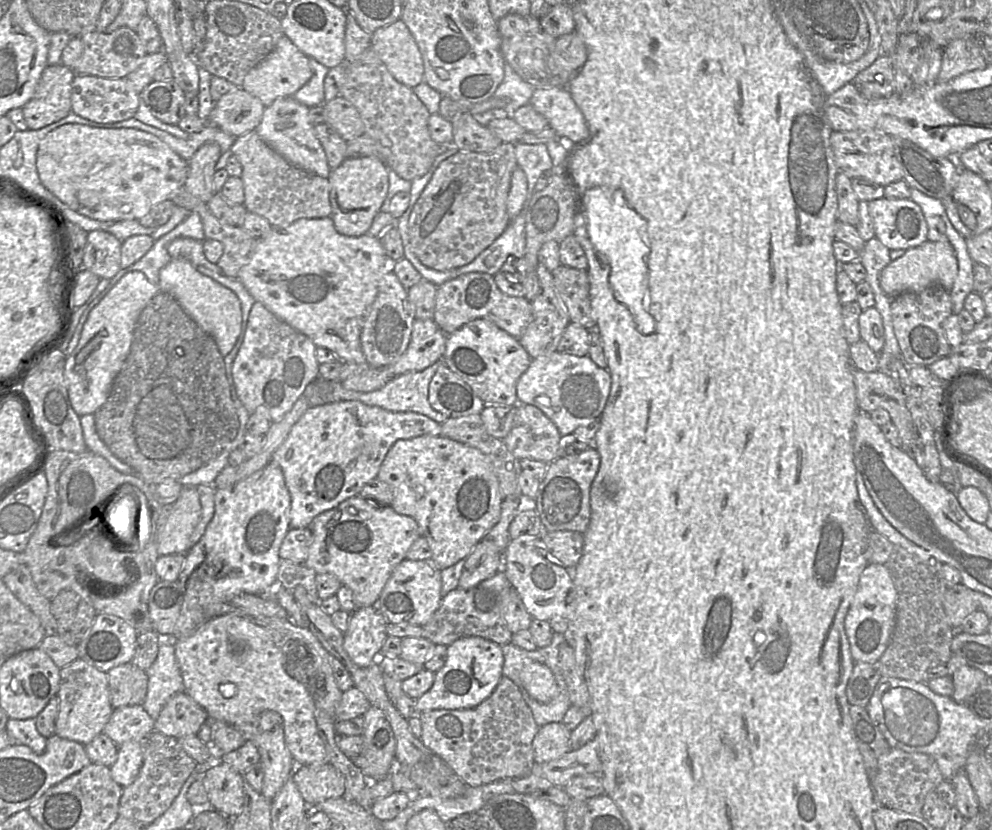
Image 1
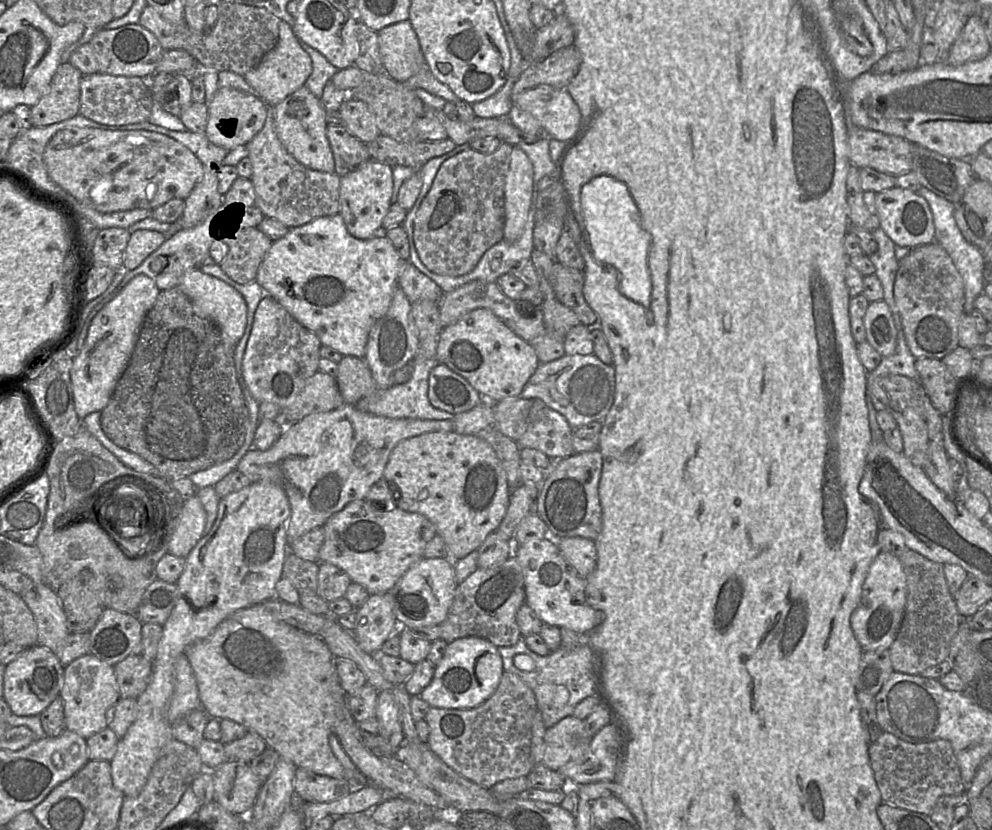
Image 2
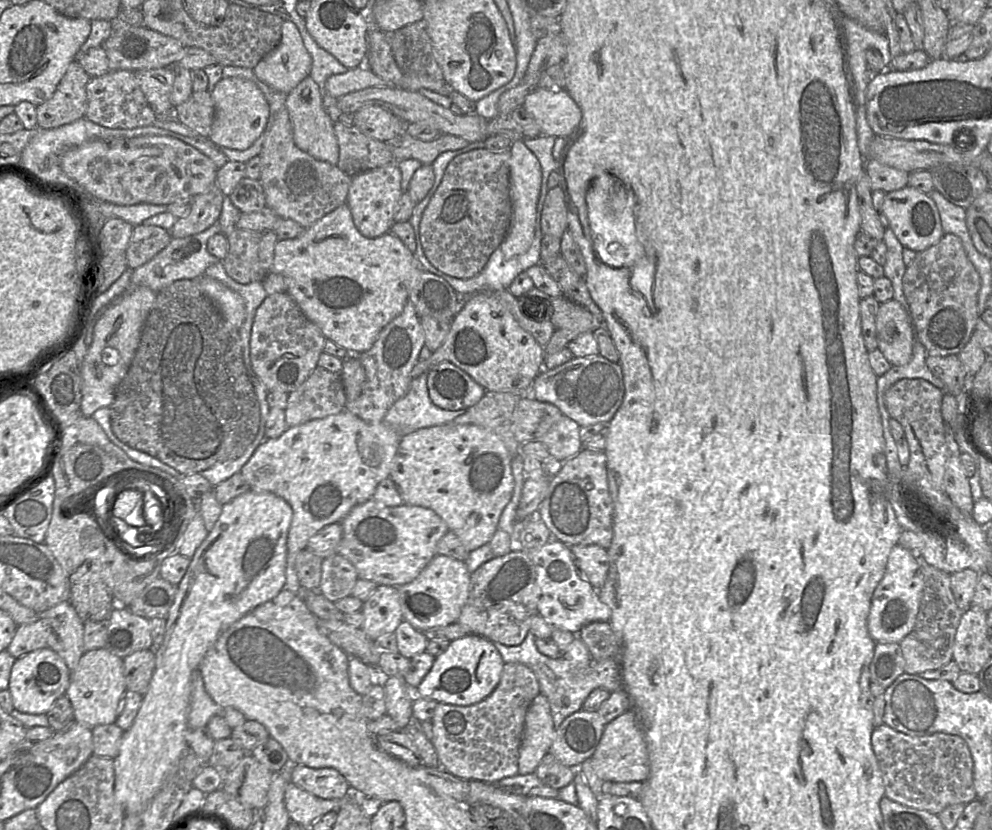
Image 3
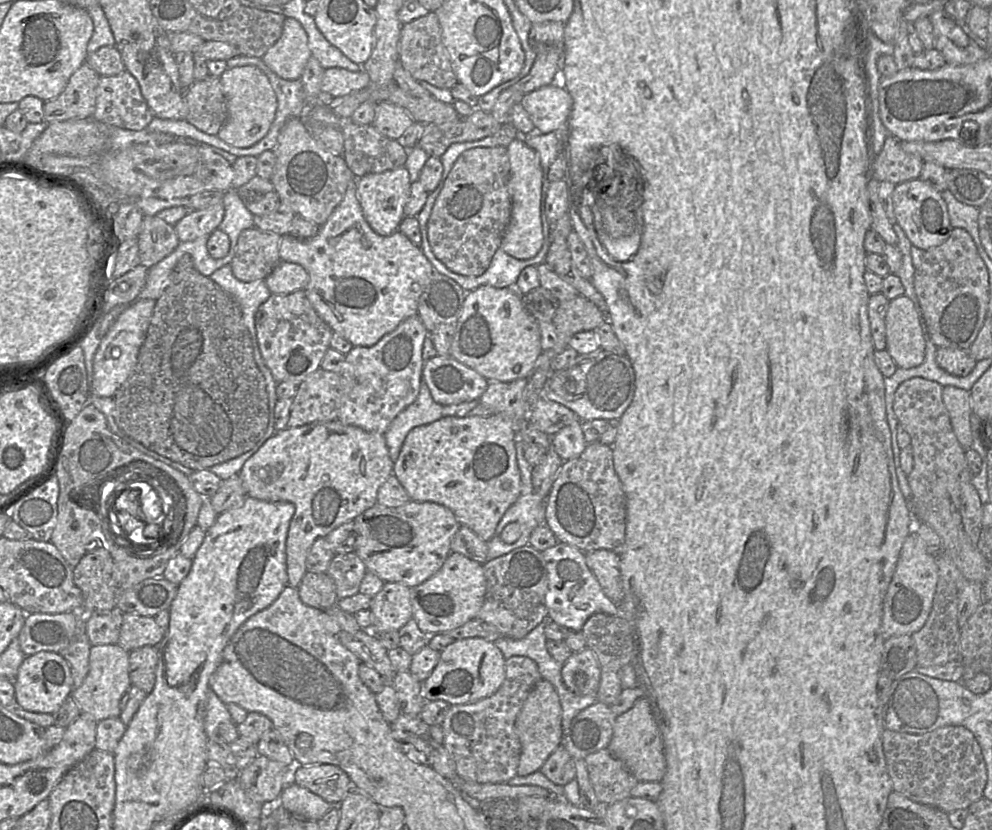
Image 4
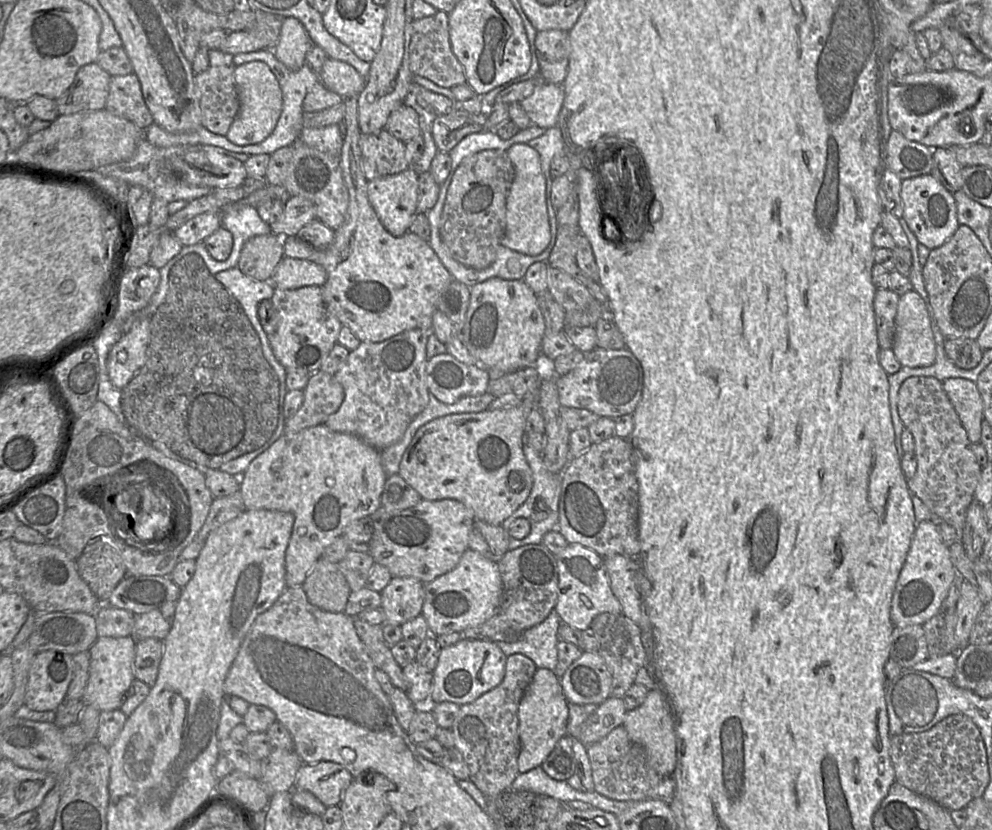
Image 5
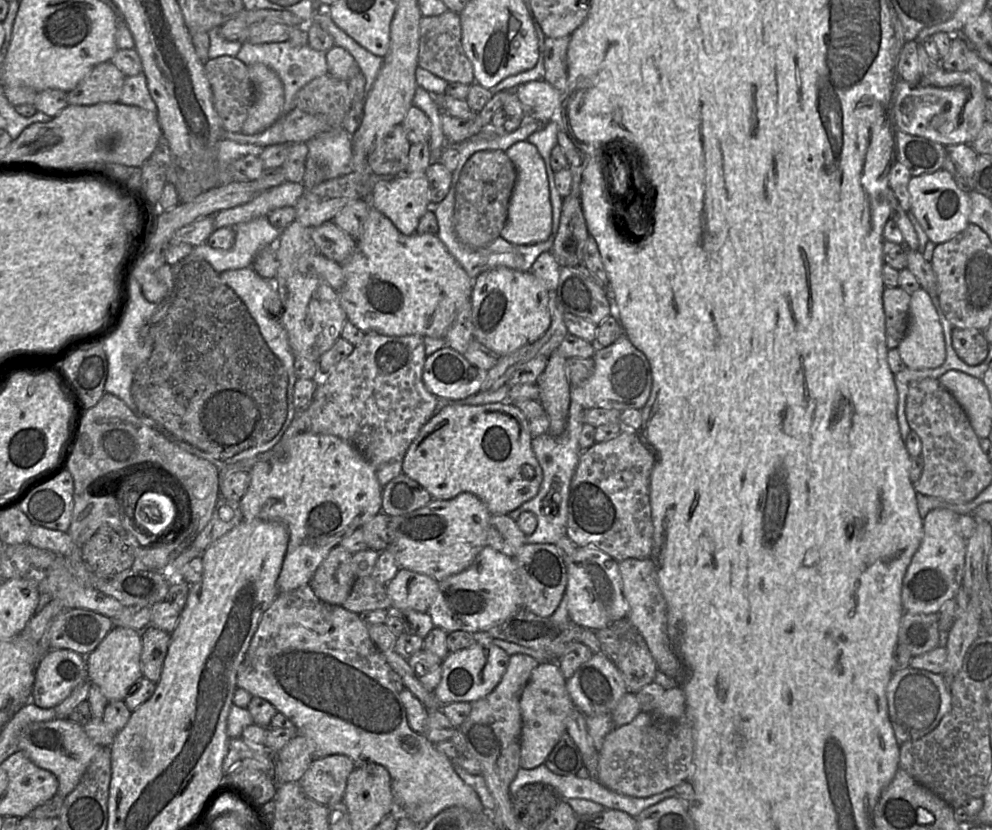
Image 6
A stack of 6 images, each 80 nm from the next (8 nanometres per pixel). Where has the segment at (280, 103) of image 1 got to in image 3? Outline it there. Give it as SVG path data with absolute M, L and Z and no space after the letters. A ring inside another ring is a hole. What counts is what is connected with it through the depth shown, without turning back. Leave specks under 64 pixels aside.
M306 77L286 97L286 109L293 127L296 146L312 157L336 165L339 159L339 146L333 128L333 121L323 106L323 91L310 77Z

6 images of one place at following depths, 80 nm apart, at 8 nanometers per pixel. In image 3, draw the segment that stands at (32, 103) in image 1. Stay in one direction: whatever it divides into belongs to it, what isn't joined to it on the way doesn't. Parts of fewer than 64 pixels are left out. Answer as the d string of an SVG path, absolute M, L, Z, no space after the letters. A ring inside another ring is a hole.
M77 61L71 62L52 97L36 106L37 126L50 129L85 117L87 107L86 86L91 78Z

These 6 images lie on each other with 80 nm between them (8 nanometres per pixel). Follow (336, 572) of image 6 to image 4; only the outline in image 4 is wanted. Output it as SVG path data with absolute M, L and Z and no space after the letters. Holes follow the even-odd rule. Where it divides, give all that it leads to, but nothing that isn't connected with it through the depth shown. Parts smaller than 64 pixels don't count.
M306 572L297 588L304 604L323 611L337 606L339 601L335 584L327 573Z

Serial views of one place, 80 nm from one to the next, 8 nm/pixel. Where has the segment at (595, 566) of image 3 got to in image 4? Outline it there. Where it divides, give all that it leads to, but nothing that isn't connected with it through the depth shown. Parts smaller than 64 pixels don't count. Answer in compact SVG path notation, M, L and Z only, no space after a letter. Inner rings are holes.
M606 549L594 550L585 553L585 560L604 594L616 604L620 603L623 592L618 553Z

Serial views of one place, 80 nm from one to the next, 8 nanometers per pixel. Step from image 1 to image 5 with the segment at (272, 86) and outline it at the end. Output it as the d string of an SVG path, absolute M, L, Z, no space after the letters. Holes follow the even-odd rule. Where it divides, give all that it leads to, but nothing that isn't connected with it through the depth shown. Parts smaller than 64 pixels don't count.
M288 17L283 20L280 38L272 50L288 69L297 71L306 64L306 56L312 46L302 23L296 18Z

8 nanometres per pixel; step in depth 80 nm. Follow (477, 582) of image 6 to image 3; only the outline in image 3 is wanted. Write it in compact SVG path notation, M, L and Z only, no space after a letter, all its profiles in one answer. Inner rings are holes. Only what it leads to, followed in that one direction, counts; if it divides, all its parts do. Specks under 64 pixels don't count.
M436 555L411 582L398 587L403 619L424 632L457 622L470 592L470 576L464 561Z

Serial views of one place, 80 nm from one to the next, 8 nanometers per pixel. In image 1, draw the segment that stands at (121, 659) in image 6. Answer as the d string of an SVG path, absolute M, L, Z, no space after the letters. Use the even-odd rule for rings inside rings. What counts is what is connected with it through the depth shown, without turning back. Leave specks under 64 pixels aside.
M80 658L60 670L57 698L59 711L55 724L55 735L84 746L103 733L114 710L111 705L107 672L91 666Z

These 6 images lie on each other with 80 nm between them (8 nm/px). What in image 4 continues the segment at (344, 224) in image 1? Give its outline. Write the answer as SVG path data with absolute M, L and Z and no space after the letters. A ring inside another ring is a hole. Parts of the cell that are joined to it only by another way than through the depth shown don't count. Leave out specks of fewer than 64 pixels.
M405 167L357 178L357 197L363 215L373 231L382 236L389 236L398 230L405 217L404 207L409 199L410 189L410 175Z

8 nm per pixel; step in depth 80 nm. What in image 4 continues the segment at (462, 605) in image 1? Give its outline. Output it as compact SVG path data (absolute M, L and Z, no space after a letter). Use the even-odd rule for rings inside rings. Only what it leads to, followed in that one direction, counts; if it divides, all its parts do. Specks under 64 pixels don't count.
M530 545L514 549L506 555L483 564L486 578L484 603L477 619L500 632L504 638L524 638L542 621L548 620L545 596L548 591L548 572L542 553Z

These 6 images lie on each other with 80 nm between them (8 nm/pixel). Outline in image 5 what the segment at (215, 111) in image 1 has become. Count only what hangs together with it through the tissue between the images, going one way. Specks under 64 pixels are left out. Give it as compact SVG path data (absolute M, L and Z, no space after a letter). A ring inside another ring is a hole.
M260 61L236 66L234 79L240 108L225 136L240 146L260 143L272 133L281 115L283 98L279 83L270 68Z

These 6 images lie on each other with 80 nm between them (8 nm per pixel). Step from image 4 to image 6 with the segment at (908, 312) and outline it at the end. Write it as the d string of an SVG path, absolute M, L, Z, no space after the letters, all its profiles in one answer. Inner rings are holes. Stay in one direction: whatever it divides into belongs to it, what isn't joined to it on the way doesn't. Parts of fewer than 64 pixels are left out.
M922 288L911 293L910 297L907 331L896 349L907 368L937 368L945 361L946 349L943 329L936 308L929 294Z

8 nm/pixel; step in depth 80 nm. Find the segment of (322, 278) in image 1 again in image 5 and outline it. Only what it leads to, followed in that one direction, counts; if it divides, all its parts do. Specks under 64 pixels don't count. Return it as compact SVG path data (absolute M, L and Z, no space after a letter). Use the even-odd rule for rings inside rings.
M351 96L344 99L346 111L345 111L345 123L346 123L346 136L344 138L344 144L342 147L342 151L340 154L340 165L342 169L343 179L345 181L345 185L347 187L348 196L349 196L349 204L346 212L346 216L344 222L341 226L334 231L334 240L333 242L326 248L319 249L311 245L310 243L296 237L293 235L288 235L284 237L283 244L284 244L284 256L290 258L299 258L310 260L321 265L327 272L327 280L321 286L322 296L324 302L328 309L339 319L342 325L347 326L350 330L356 335L356 337L361 342L381 342L386 339L389 339L397 334L400 334L406 330L410 329L421 329L428 332L432 332L432 317L434 310L437 305L438 298L441 292L449 285L449 283L455 279L450 274L450 272L446 269L446 267L441 262L438 255L435 253L433 248L429 244L429 240L422 239L418 235L407 231L402 236L393 236L390 234L380 222L375 210L373 209L372 205L370 204L368 198L368 182L369 180L365 177L363 168L362 168L362 153L361 148L359 145L359 139L361 135L361 130L359 127L358 121L358 96Z

